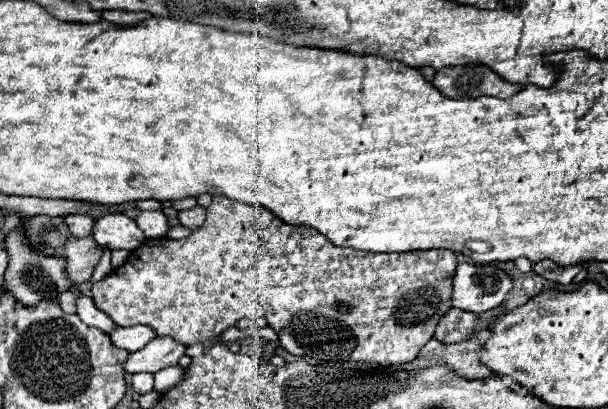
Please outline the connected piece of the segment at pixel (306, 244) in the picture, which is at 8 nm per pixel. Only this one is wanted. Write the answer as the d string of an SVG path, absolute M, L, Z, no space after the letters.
M216 196L210 204L210 208L206 210L206 224L202 228L198 228L196 232L192 232L188 238L182 240L170 240L170 238L152 238L146 240L138 250L130 252L128 260L112 270L104 280L96 282L92 286L92 298L94 304L108 314L116 326L136 326L136 324L146 324L150 326L156 336L170 336L174 338L178 344L184 346L194 346L194 344L202 344L210 338L220 336L224 330L236 326L238 320L242 318L266 318L268 324L276 330L278 338L280 338L280 346L294 354L294 356L302 356L308 362L378 362L384 366L390 364L406 364L412 362L418 352L424 348L424 344L432 338L434 330L436 330L436 322L448 312L450 304L450 296L452 296L452 270L456 268L456 254L452 250L440 248L440 250L428 250L428 252L412 252L412 254L374 254L374 252L362 252L362 250L352 250L352 248L340 248L334 246L332 242L328 242L328 238L324 238L322 234L318 234L312 228L306 226L292 226L282 222L280 218L276 218L268 208L258 206L258 204L244 204L244 202L236 202L224 196Z

